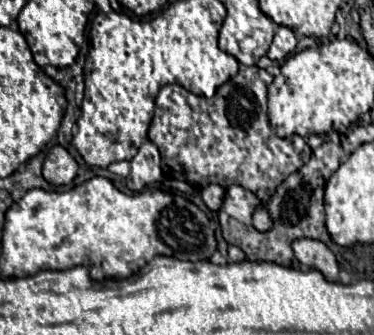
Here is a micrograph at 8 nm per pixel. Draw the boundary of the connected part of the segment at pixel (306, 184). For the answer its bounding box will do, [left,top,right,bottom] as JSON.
[220,143,340,267]

